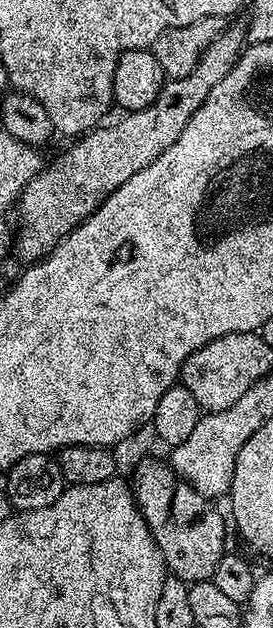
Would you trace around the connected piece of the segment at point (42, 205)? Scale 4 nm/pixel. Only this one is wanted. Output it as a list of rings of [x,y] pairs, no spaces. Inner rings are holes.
[[[240,24],[227,25],[212,43],[198,66],[188,76],[172,78],[163,86],[160,96],[151,106],[143,110],[127,113],[115,126],[99,124],[93,130],[81,135],[75,146],[70,146],[54,163],[43,165],[37,176],[25,188],[16,206],[18,226],[16,230],[16,250],[22,264],[39,262],[56,248],[62,239],[68,237],[88,216],[98,210],[103,202],[124,180],[132,180],[136,172],[148,168],[160,152],[168,152],[180,132],[188,128],[188,120],[208,100],[208,92],[232,72],[248,45],[247,27]]]

